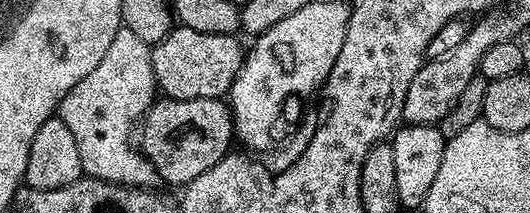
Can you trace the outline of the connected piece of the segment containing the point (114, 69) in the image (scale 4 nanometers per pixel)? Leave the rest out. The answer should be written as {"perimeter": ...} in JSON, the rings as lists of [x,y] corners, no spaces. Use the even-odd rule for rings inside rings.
{"perimeter":[[[120,28],[114,35],[106,55],[102,55],[102,63],[82,79],[60,101],[58,115],[70,127],[74,134],[74,143],[78,143],[78,155],[82,159],[84,173],[103,181],[115,181],[117,185],[138,185],[152,187],[157,184],[156,169],[134,144],[134,126],[148,112],[152,102],[157,100],[158,86],[154,67],[152,66],[152,50],[134,31]]]}

